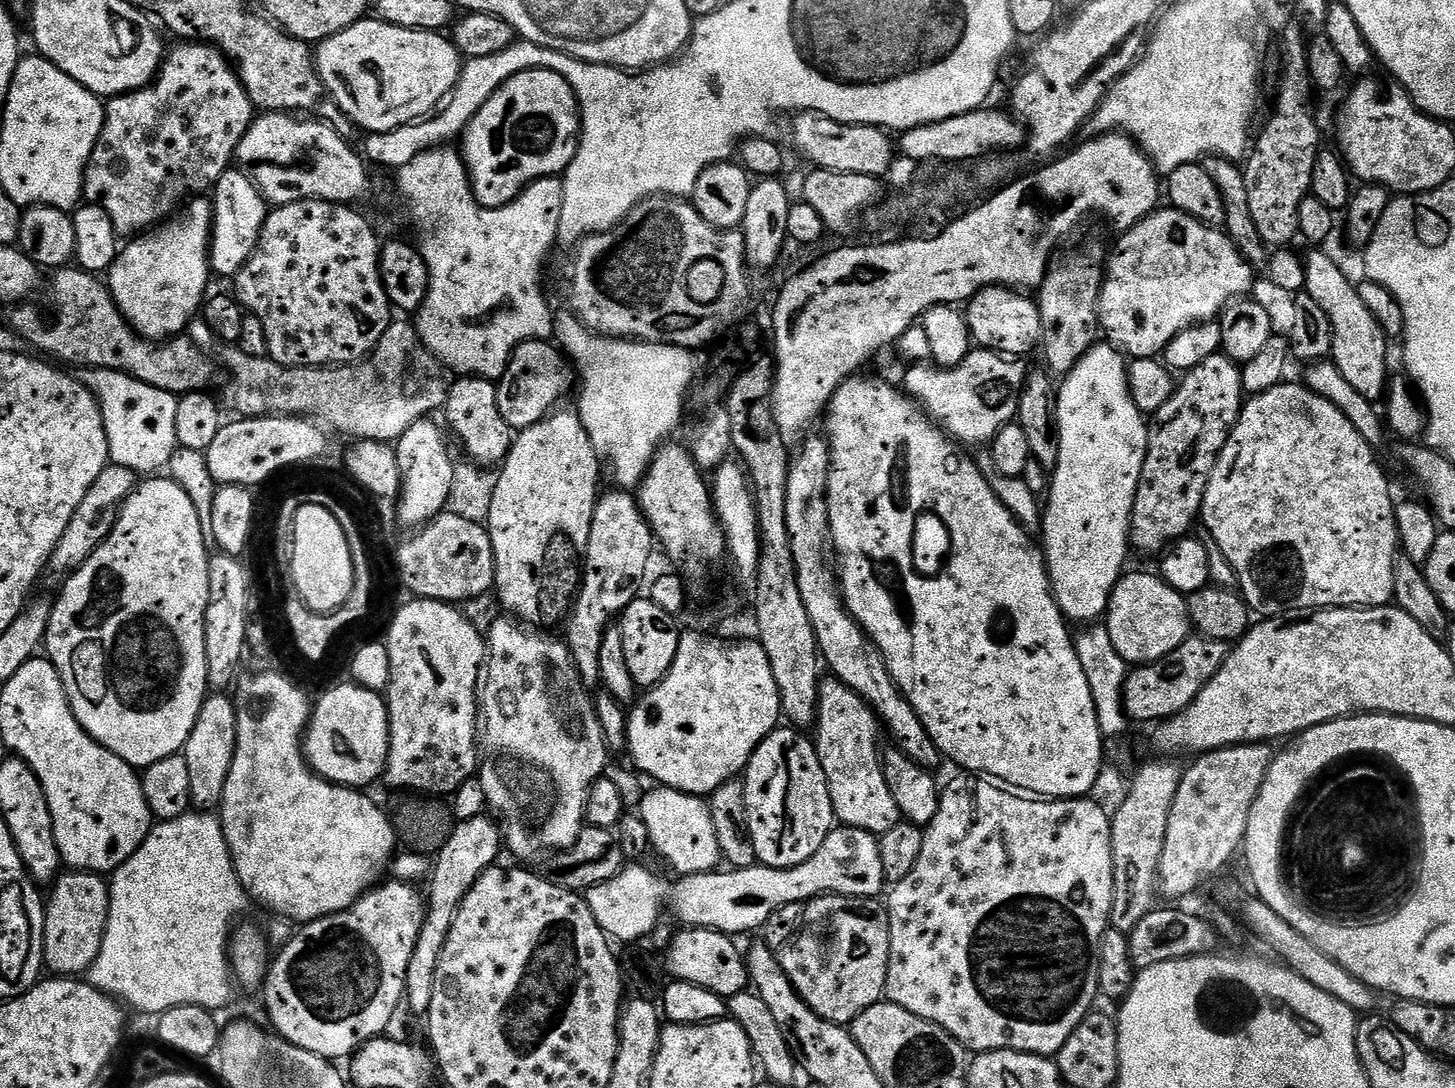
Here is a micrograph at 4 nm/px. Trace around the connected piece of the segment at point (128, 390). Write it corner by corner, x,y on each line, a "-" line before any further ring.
109,368
83,369
80,379
96,395
102,410
111,463
144,476
159,473
156,471
160,469
163,471
178,447
175,415
179,397

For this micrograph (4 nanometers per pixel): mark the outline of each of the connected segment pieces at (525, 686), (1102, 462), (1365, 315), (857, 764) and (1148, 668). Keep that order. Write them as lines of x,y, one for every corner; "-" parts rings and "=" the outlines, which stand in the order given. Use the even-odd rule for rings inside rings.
501,615
501,620
493,622
486,628
486,667
482,672
482,683
478,689
478,716
482,721
482,731
478,736
478,779
485,794
487,811
493,817
498,818
502,829
502,840
508,848
520,860
532,860
543,852
555,854
563,852
574,844
578,834
586,827
586,813
588,810
588,793
592,791
597,780
605,775
604,767
608,764
610,749
606,738
602,734
602,722
596,713
596,701
589,685
578,674
576,664
572,661
572,655
567,643
563,639
555,640
552,634
544,630
537,630
511,615
=
1107,342
1093,344
1092,349
1076,363
1074,370
1070,370
1067,376
1059,381
1056,393
1056,413
1058,414
1058,430
1060,431
1060,449
1058,450
1058,462
1050,476
1050,491
1046,496
1048,509
1046,506
1042,512
1042,537
1044,536
1042,551
1044,563
1048,565
1048,579
1052,581
1052,593
1058,602
1061,612
1064,613
1065,620
1069,622
1077,620
1078,623
1084,624
1080,626
1088,626
1092,624
1090,623
1091,620
1096,620
1099,616
1101,619
1107,613
1112,591
1115,590
1116,584
1125,571
1124,563
1128,560
1128,552
1130,553
1132,507
1134,506
1134,498
1136,497
1138,482
1140,481
1142,466
1148,449
1149,425
1147,423
1144,424
1144,420
1146,420
1145,413
1138,410
1138,406
1130,394
1125,357
=
1312,250
1312,253
1307,253
1304,269
1306,270
1306,282
1304,283
1306,294
1310,298
1314,298
1314,302
1318,302
1318,306
1322,306
1322,310
1326,310
1326,314
1330,318
1332,327
1331,362
1336,364
1337,370
1341,372
1342,377
1346,378
1346,382
1358,394
1362,394
1362,398
1371,402
1378,401
1379,396
1381,399
1385,395
1390,375
1388,376
1388,360
1384,357
1386,337
1383,328
1376,321
1376,315
1368,309
1364,299
1360,297
1359,287
1348,281
1347,274
1324,253
1324,250
=
835,678
821,679
815,732
816,753
826,774
832,809
836,811
837,821
845,828
861,828
877,838
886,830
890,830
890,826
901,823
900,811
898,806
894,806
894,798
890,798
890,786
886,786
886,778
882,774
882,752
879,747
876,749
876,743
879,742
880,736
882,737
882,725
873,714
872,707
842,681
=
1199,634
1189,635
1188,640
1182,642
1178,650
1166,654
1166,658
1133,667
1127,673
1123,688
1124,710
1133,721
1163,722
1169,716
1177,716
1192,705
1206,682
1210,682
1210,678
1218,674
1229,651
1229,645
1223,640
1206,640

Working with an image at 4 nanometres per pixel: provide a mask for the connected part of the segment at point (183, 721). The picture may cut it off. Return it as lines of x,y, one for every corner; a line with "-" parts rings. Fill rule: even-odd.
148,478
137,483
124,499
124,503
120,505
120,515
116,517
116,525
112,528
111,534
96,547
94,554
90,554
88,561
79,570
71,573
63,581
64,589
61,590
60,597
55,597
43,642
47,659
52,661
52,665
56,667
62,678
76,721
86,729
92,739
97,740
106,750
118,754
118,758
122,758
137,770
146,769
154,762
162,762
162,758
170,758
183,749
210,692
204,633
206,606
210,602
210,570
208,569
210,552
203,542
198,512
189,495
171,478
156,479
160,478

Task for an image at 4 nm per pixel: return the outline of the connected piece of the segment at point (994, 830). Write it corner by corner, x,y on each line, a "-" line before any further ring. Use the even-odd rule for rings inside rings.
976,774
956,775
960,776
954,777
948,785
943,785
938,814
934,814
934,822
930,822
924,829
922,854
918,854
914,870
910,870
910,874
906,874
902,882
891,885
887,893
890,958
884,995
887,1003
902,1006
902,1010
910,1010
910,1014
918,1014
918,1018
937,1024
973,1053
996,1052
1008,1048
1012,1052
1029,1052
1031,1056
1055,1057
1062,1050
1062,1046
1066,1046
1066,1038
1070,1038
1070,1034
1074,1034
1076,1027
1093,1011
1092,1003
1098,1000
1096,965
1100,941
1110,927
1114,890
1112,822
1109,809
1104,809
1093,798
1025,798
988,778
981,778

